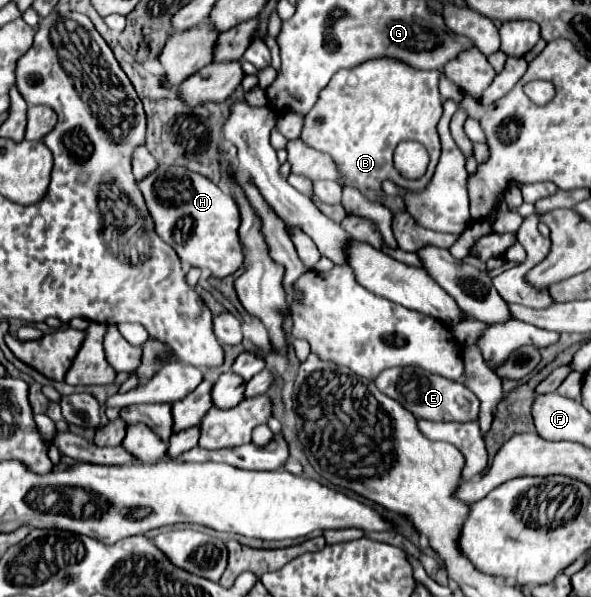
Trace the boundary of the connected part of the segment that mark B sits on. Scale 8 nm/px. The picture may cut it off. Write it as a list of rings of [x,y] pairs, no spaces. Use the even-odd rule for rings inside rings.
[[[373,59],[353,69],[341,69],[321,91],[319,101],[305,117],[301,139],[317,151],[329,153],[341,171],[341,187],[355,187],[373,201],[383,201],[391,211],[403,211],[401,197],[381,193],[381,181],[391,179],[405,189],[423,189],[433,177],[439,161],[441,143],[437,121],[441,117],[439,71],[417,71],[397,59]],[[401,141],[419,141],[425,145],[431,161],[423,177],[405,179],[393,165],[393,149]]]

